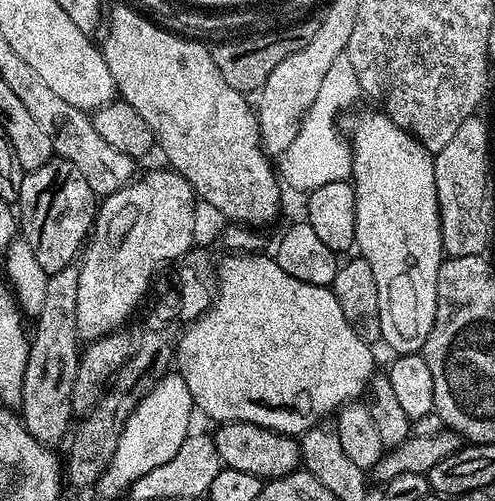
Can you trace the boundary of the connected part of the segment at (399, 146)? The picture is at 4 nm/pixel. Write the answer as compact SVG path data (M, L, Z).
M369 108L354 122L350 134L348 130L348 141L354 152L354 168L352 171L352 185L354 188L354 199L356 200L356 236L354 237L360 256L372 264L372 277L376 280L376 296L380 296L380 332L382 342L394 349L395 355L417 354L423 349L432 332L432 324L436 320L436 280L444 261L442 248L442 233L440 232L440 212L438 211L438 197L436 196L436 178L434 176L434 155L424 149L410 133L389 118L388 115L377 109Z

